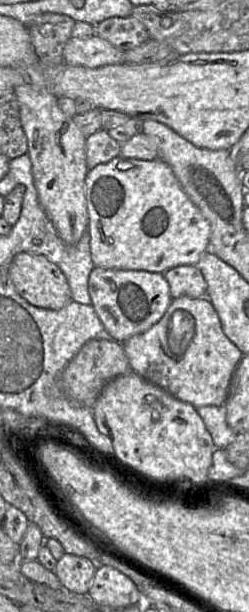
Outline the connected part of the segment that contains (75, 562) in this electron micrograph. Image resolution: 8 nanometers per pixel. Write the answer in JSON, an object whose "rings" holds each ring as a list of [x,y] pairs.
{"rings":[[[64,553],[56,560],[53,573],[65,589],[77,594],[87,594],[95,570],[89,559]]]}

